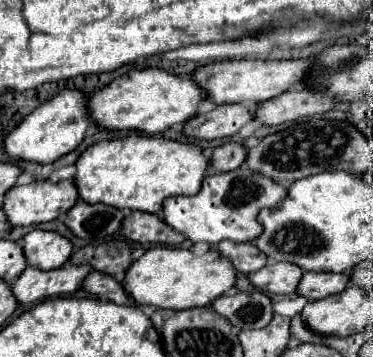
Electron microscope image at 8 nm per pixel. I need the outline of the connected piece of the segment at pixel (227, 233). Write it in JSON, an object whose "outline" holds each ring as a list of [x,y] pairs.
{"outline":[[[245,166],[237,170],[205,176],[201,190],[193,196],[171,196],[163,200],[163,220],[175,232],[187,236],[191,242],[217,244],[221,240],[231,242],[251,242],[261,234],[261,224],[257,224],[257,212],[261,208],[275,206],[285,194],[283,184],[267,180],[249,172]]]}

